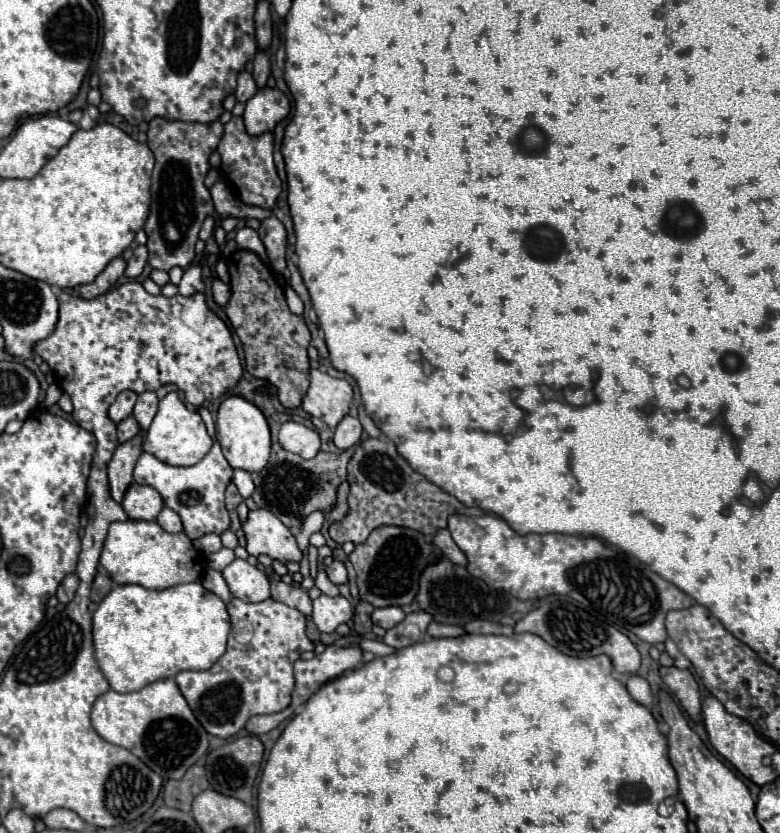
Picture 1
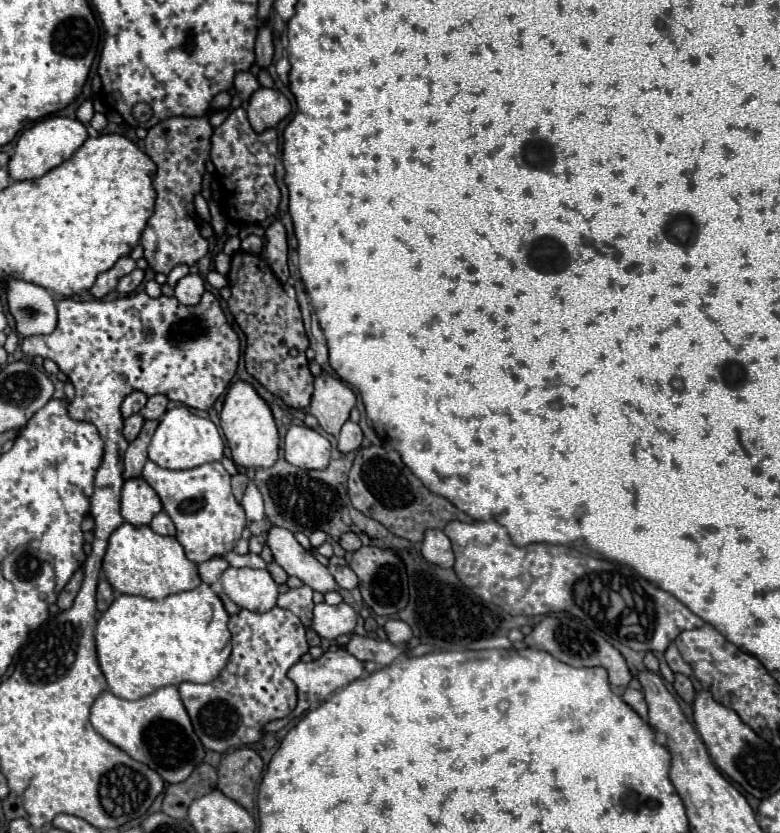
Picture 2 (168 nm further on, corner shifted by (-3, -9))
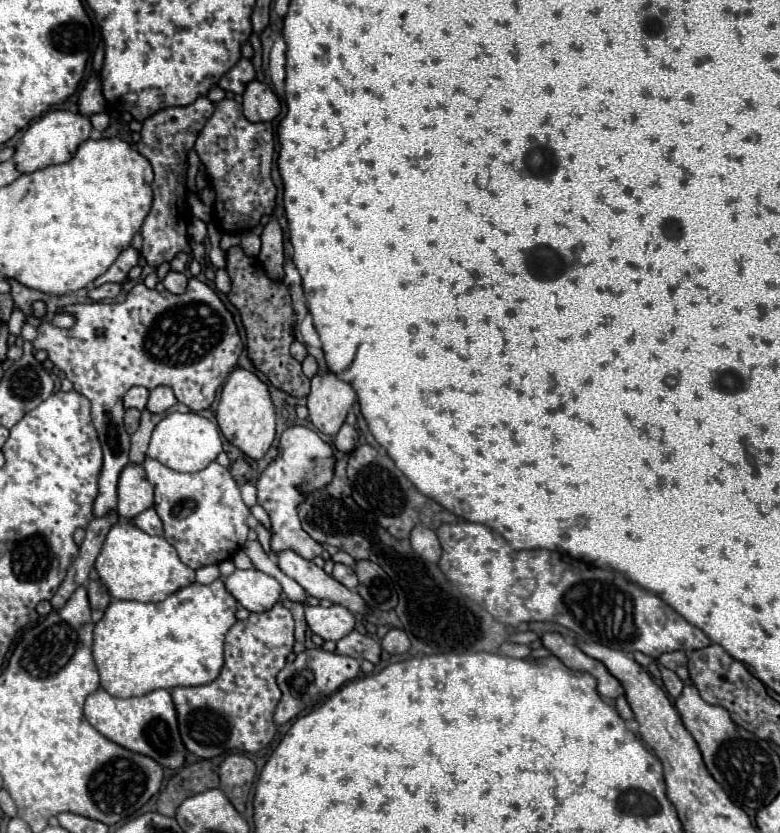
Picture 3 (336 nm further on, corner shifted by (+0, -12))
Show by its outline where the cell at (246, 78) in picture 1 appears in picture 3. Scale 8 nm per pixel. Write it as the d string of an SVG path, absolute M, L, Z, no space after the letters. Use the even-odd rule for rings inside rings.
M241 57L221 79L219 79L219 87L223 91L231 91L231 93L243 93L245 85L249 81L255 79L255 69L251 59Z

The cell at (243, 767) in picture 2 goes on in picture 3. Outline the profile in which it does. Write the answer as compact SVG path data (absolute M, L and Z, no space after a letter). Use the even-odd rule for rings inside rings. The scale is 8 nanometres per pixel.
M239 753L225 757L225 761L219 767L221 791L233 803L233 807L237 807L239 813L245 811L245 803L255 779L255 771L257 771L255 763Z

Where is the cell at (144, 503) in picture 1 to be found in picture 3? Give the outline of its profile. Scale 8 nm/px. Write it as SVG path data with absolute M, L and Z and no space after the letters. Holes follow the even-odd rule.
M137 463L123 467L117 485L117 513L125 519L137 517L141 511L153 507L153 485L145 477L145 469Z

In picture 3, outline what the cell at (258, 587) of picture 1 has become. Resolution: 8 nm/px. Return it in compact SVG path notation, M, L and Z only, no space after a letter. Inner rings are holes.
M235 569L233 575L223 577L227 591L247 611L269 611L281 597L281 585L275 577L259 569Z

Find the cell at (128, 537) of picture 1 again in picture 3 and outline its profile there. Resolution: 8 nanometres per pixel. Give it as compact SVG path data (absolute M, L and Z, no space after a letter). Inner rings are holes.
M121 519L111 527L103 549L95 561L95 569L115 599L135 601L163 601L171 593L195 581L195 571L181 563L177 551L163 537L151 537L131 521Z

